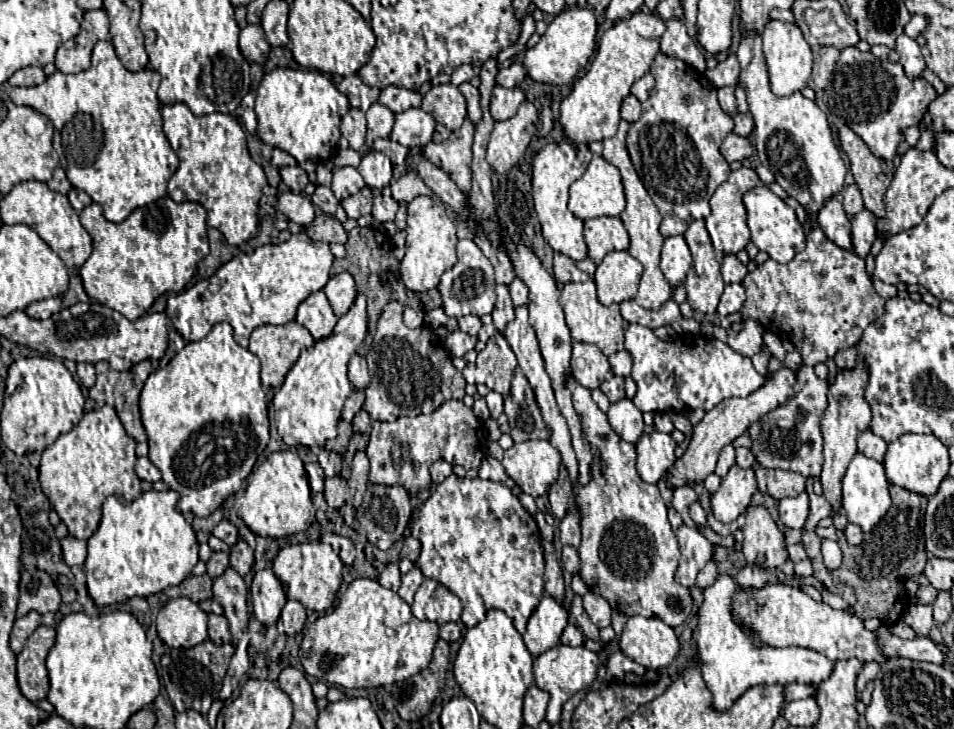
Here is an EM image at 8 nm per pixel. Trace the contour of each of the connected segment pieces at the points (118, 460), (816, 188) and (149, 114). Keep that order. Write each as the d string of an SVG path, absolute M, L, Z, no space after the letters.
M105 404L101 410L87 412L71 432L61 434L45 448L39 466L39 484L69 528L69 534L87 540L99 526L101 504L107 496L117 494L125 500L135 500L142 494L141 480L137 478L133 464L135 440L125 432L115 408Z
M749 30L743 34L737 48L737 60L741 64L739 84L747 92L749 112L755 120L755 148L759 160L769 164L775 182L805 208L805 232L809 232L811 216L819 214L821 206L843 190L847 174L847 166L831 136L827 116L813 100L803 98L801 92L793 92L791 96L775 96L771 92L759 32Z
M109 40L97 42L91 54L91 68L77 74L51 74L39 86L13 86L9 96L17 106L29 106L45 114L61 134L63 152L67 158L67 178L73 188L85 190L93 202L101 204L103 214L111 222L123 222L135 208L151 204L167 194L167 182L179 166L179 158L171 148L161 118L161 102L157 98L161 76L153 68L129 72L117 58Z

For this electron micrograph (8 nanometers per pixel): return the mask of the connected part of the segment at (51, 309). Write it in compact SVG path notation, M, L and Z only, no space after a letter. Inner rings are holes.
M53 296L53 298L47 298L47 300L39 300L39 302L33 302L25 308L25 312L31 316L31 318L49 318L51 314L63 310L63 302L59 296Z

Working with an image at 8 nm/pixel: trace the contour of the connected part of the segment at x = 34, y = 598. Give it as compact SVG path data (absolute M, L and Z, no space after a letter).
M35 570L35 572L23 572L21 574L21 584L19 584L21 596L19 596L19 606L17 606L17 616L25 616L31 610L37 610L39 614L47 612L57 612L61 594L57 590L57 584L47 572Z

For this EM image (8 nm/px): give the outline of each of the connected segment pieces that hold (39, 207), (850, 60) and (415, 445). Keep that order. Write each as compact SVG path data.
M27 180L17 184L9 194L1 198L1 220L3 224L27 224L27 226L39 226L37 234L49 244L49 248L59 254L59 258L69 268L79 268L85 264L85 260L91 256L91 236L79 222L79 214L69 204L67 196L51 190L45 182L39 180Z
M849 46L845 50L841 50L841 56L837 60L833 78L831 78L831 100L833 100L833 108L831 112L843 122L847 124L857 136L863 138L863 142L869 146L869 150L883 160L893 160L893 156L897 154L897 146L903 138L903 130L905 126L917 126L919 120L923 118L929 102L933 102L937 98L935 88L925 80L925 78L907 78L903 72L903 66L899 62L889 62L889 60L881 60L875 58L871 52L861 52L857 46Z
M449 400L431 414L415 418L401 416L395 422L373 422L371 440L365 452L371 462L369 482L387 486L403 484L405 490L415 496L421 488L431 486L429 466L439 458L451 464L461 464L465 470L479 468L479 462L485 456L485 432L471 408L461 400Z

